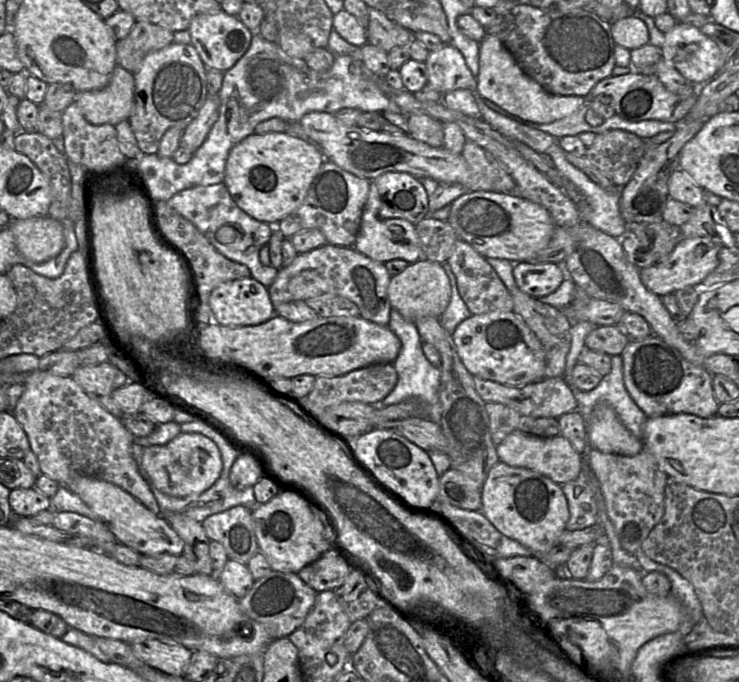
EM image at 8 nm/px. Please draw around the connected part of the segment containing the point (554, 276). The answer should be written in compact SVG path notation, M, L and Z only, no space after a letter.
M520 261L514 265L513 276L522 292L541 298L556 291L567 274L562 264Z

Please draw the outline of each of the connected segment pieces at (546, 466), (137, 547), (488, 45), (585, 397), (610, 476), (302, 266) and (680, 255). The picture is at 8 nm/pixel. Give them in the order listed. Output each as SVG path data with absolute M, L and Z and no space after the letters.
M515 431L496 446L496 452L500 462L511 467L533 470L559 485L576 479L582 470L581 455L578 454L570 442L561 435L551 438L542 438Z
M72 474L68 483L60 486L66 486L73 493L77 494L80 499L82 499L82 501L85 502L96 513L100 520L107 524L119 543L130 547L142 555L154 556L158 554L170 554L177 556L183 554L183 540L164 519L164 517L153 513L121 487L104 480L86 476L84 474Z
M486 33L479 45L479 73L476 77L475 93L488 99L503 110L526 121L551 123L575 112L586 101L576 95L555 95L547 92L519 67L512 54L498 37Z
M622 354L611 356L612 368L602 377L598 386L591 391L570 388L577 401L576 411L583 417L586 429L589 416L599 404L607 404L617 414L626 429L642 441L644 426L648 417L628 394L623 380Z
M645 448L635 456L592 449L588 452L588 465L600 485L607 515L621 547L634 554L664 515L668 476L660 470L655 457Z
M326 243L298 254L289 265L281 267L268 292L274 307L290 301L306 301L326 293L335 294L355 303L363 319L387 326L392 309L387 292L390 279L383 262L367 257L353 247Z
M705 237L681 238L671 254L656 264L639 270L640 278L648 290L662 297L688 287L703 289L703 280L719 264L719 246Z

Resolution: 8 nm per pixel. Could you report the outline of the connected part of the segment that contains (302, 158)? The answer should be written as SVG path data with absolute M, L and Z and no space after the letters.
M286 132L253 133L230 150L224 183L243 211L278 228L278 222L300 206L325 160L310 141Z

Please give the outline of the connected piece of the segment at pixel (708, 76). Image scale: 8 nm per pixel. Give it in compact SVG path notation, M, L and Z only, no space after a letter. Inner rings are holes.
M676 22L664 35L661 57L674 67L683 77L695 85L703 85L713 79L723 67L723 55L718 45L704 35L699 28Z

